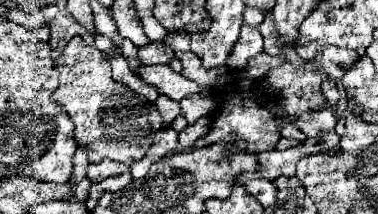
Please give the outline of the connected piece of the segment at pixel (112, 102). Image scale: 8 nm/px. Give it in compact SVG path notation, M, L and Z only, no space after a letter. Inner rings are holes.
M81 36L71 38L55 66L59 70L59 88L53 92L53 100L65 106L75 124L77 144L89 148L89 162L109 158L133 164L141 160L151 146L155 132L163 128L163 120L155 104L149 104L141 94L135 94L129 86L113 80L111 64Z

